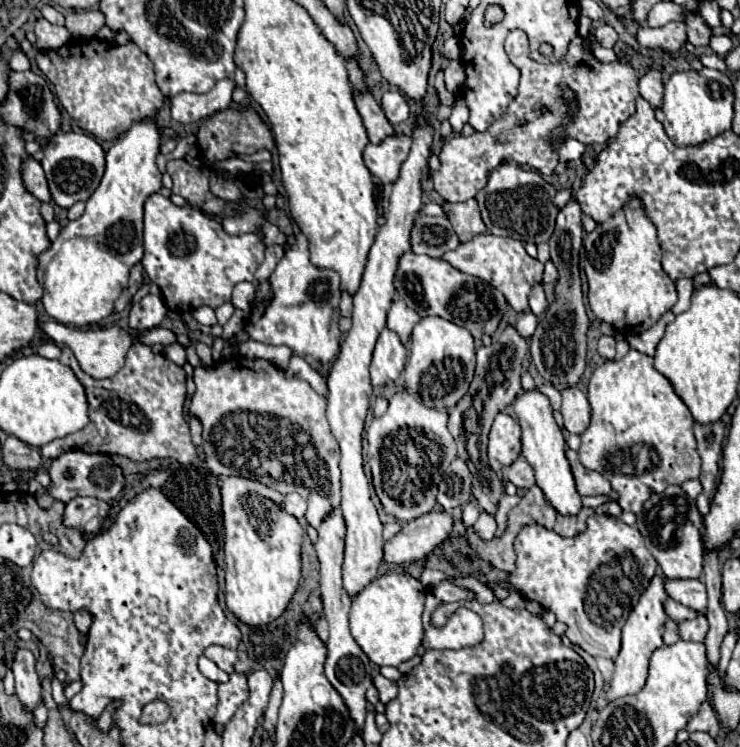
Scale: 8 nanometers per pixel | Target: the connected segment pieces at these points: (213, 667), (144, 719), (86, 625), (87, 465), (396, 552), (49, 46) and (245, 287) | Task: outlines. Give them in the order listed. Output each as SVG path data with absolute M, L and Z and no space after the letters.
M204 655L198 660L198 668L209 680L213 680L213 682L225 682L225 680L229 679L229 675L226 672L219 670L217 664L211 662L211 660Z
M155 700L143 708L139 722L142 724L161 724L170 716L170 708L161 700Z
M77 610L75 612L75 626L79 632L87 634L91 628L91 622L93 622L93 614L89 610Z
M81 450L63 452L59 458L53 460L53 464L49 468L49 474L51 474L51 482L53 482L49 490L45 490L35 478L27 480L31 496L41 496L43 492L49 492L53 498L63 500L63 488L75 488L77 496L93 496L97 500L111 502L111 500L117 498L117 494L121 492L121 488L125 484L123 472L111 460L111 456L107 456L107 454L87 454L87 452L81 452Z
M431 510L417 520L411 520L389 542L385 542L387 562L411 562L431 554L453 532L455 518L445 510Z
M37 18L35 20L33 32L37 36L37 44L35 46L39 50L57 50L57 48L61 48L71 38L67 28L55 26L55 24L47 22L45 18Z
M239 282L235 288L233 288L233 306L235 308L241 308L243 312L249 314L251 310L251 304L253 304L253 296L255 296L255 286L251 282Z

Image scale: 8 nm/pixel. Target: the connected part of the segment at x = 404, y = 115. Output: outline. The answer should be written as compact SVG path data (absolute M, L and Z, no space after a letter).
M385 92L381 98L381 108L393 126L397 126L409 118L409 104L401 96L401 92Z

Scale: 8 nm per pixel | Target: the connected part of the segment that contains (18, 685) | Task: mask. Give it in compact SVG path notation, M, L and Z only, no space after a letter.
M19 648L11 666L15 674L15 694L19 696L25 708L33 710L41 702L41 682L37 674L37 658L31 650Z

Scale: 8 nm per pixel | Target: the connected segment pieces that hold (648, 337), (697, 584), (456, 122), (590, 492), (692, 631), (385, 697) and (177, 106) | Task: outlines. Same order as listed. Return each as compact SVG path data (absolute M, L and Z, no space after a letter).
M667 310L649 330L641 332L641 334L635 334L635 336L629 336L629 342L633 348L637 348L639 352L645 352L649 356L655 354L655 348L657 344L661 342L663 334L665 334L665 326L675 318L675 314L671 310Z
M667 580L665 590L673 600L685 604L687 608L697 612L705 612L707 608L707 590L701 580Z
M457 96L455 104L453 104L453 114L449 116L449 122L451 122L451 126L453 126L455 132L461 132L461 128L463 128L463 124L467 120L469 120L469 108L467 108L463 96Z
M567 448L567 460L571 462L571 470L577 482L577 492L581 496L611 496L609 480L603 478L599 472L583 468L583 464L577 458L577 452Z
M701 614L695 620L685 620L685 624L679 624L679 632L683 640L693 640L693 642L703 642L707 632L709 632L709 622Z
M377 674L377 676L373 678L373 684L375 684L375 688L379 690L379 696L381 696L381 702L383 702L383 704L391 702L391 700L397 696L397 684L391 682L391 680L387 680L387 678L383 678L381 674Z
M221 80L215 84L213 90L205 94L181 92L171 98L171 116L183 124L191 124L191 122L209 118L215 112L227 110L231 106L233 90L235 90L233 80Z

